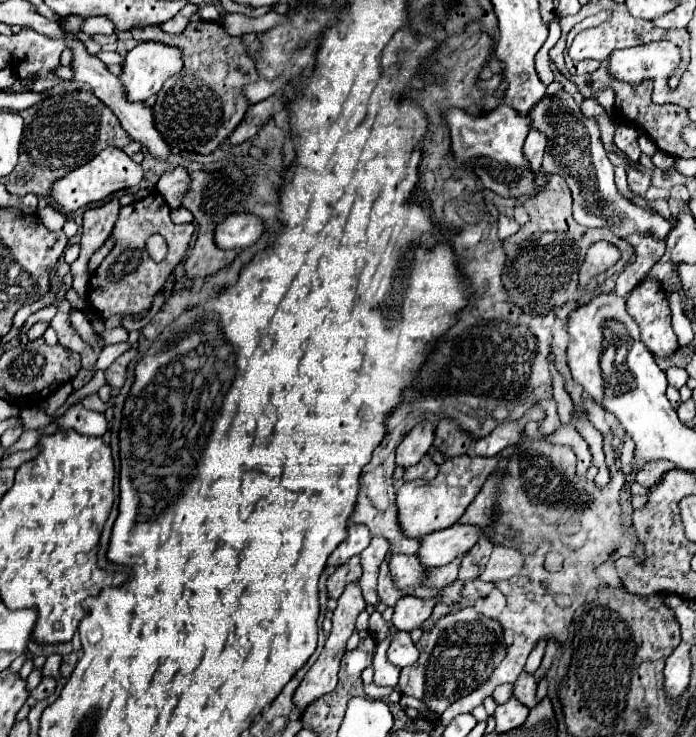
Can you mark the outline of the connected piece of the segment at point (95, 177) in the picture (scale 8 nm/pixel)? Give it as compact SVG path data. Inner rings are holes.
M107 147L103 149L95 159L91 159L89 163L85 163L83 167L71 171L67 177L55 181L51 197L65 209L65 211L77 211L79 207L87 207L91 203L97 203L105 197L109 197L115 191L121 189L129 189L137 183L143 181L143 169L141 165L137 165L135 161L131 161L123 151L115 149L115 147Z

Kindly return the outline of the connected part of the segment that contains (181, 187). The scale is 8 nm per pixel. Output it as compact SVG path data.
M179 167L179 169L169 171L167 175L163 175L157 181L157 191L163 195L163 199L167 201L169 207L177 209L177 207L181 207L179 201L183 199L183 193L185 193L189 181L191 181L189 173L183 167Z

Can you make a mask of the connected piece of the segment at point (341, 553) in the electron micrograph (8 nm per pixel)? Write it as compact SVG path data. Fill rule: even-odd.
M349 525L349 535L347 539L333 551L333 555L329 557L327 565L329 567L339 567L345 561L349 561L353 555L361 555L361 551L369 545L371 535L367 533L365 525Z

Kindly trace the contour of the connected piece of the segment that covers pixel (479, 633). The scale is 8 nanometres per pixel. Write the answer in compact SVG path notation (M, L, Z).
M463 607L441 617L433 629L421 635L417 649L419 659L413 665L401 669L397 687L401 695L421 699L435 713L443 713L447 705L471 693L475 685L481 685L507 653L503 647L501 625L495 619L487 619L485 615L477 613L473 607Z

